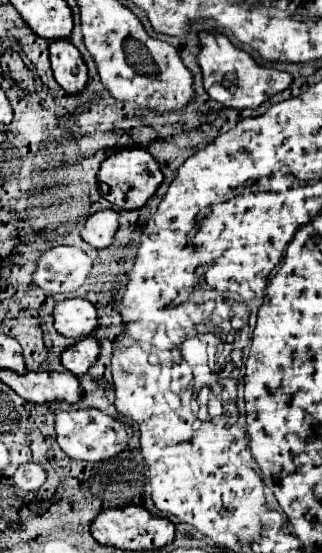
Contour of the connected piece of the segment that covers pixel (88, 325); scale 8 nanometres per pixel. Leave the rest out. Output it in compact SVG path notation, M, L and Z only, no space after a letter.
M72 298L56 304L54 326L66 338L86 338L98 328L96 306L82 298Z

